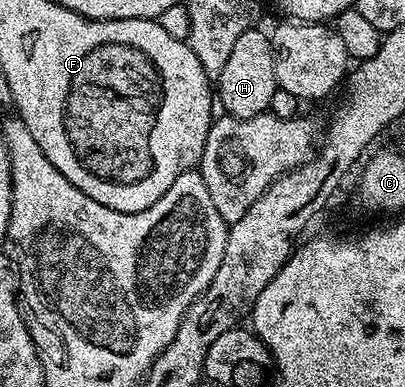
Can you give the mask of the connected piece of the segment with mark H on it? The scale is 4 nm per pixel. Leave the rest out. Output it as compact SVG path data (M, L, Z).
M253 29L242 33L238 41L234 44L234 49L230 52L230 58L222 68L222 73L215 80L214 91L218 96L218 103L224 106L223 110L232 115L235 119L249 119L255 115L262 115L268 111L270 97L278 90L276 78L274 77L274 57L272 56L272 41L267 34L264 35L259 29Z

